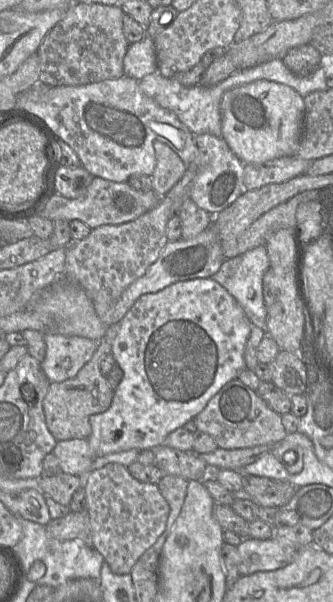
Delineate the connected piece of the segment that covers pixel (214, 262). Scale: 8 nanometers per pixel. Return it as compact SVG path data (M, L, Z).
M212 222L206 230L190 240L181 238L175 242L168 241L157 260L148 267L143 276L133 281L124 290L114 306L96 303L94 304L95 311L106 326L119 324L141 296L161 291L176 282L211 278L220 270L224 260L220 238Z

